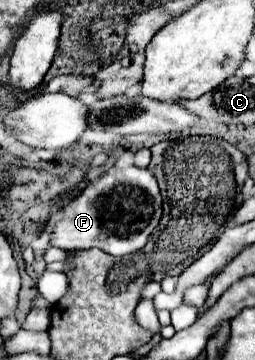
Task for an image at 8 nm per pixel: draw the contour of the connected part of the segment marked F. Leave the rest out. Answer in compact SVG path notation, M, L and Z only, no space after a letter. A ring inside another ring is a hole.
M112 168L62 206L62 218L54 226L42 226L40 236L50 236L50 246L62 250L100 248L110 256L126 256L146 246L162 216L162 198L156 178L146 168Z

